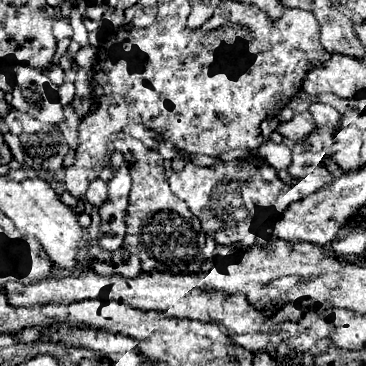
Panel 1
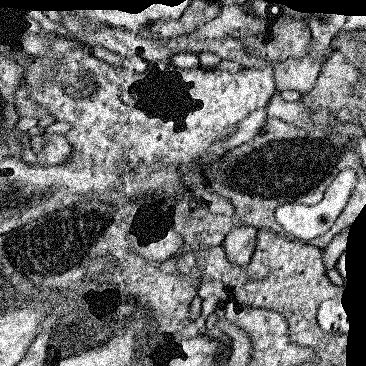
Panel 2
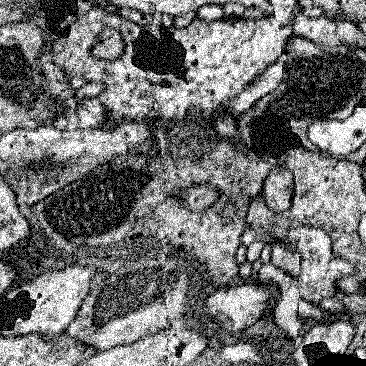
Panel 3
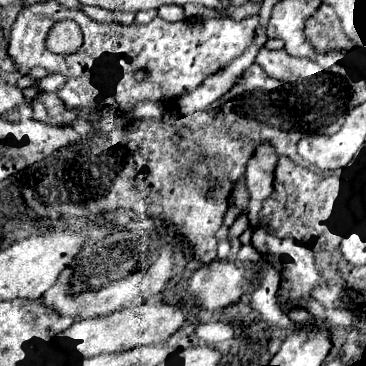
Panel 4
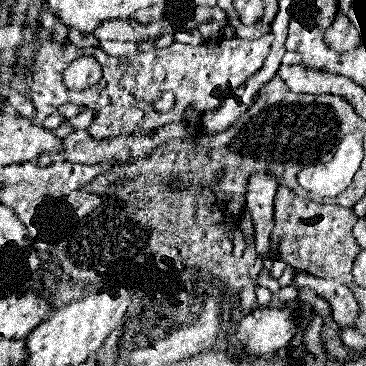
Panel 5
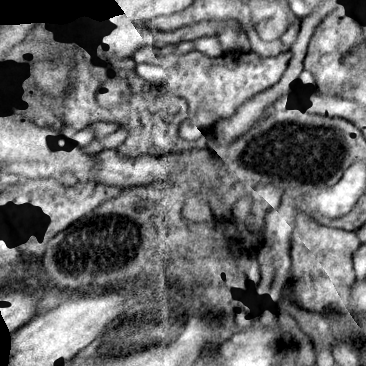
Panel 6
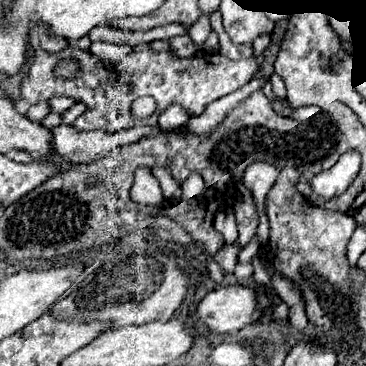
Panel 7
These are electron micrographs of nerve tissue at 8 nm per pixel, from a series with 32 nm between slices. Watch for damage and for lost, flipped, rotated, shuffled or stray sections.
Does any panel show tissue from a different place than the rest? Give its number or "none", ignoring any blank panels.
1

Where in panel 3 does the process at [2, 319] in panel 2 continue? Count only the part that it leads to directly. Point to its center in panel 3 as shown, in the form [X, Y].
[46, 306]

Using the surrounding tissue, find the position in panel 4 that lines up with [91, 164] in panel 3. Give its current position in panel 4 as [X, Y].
[42, 155]

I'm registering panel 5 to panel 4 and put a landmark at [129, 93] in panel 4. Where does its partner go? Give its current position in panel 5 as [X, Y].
[154, 121]

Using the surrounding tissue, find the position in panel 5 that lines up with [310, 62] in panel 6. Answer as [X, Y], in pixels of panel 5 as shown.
[293, 42]

